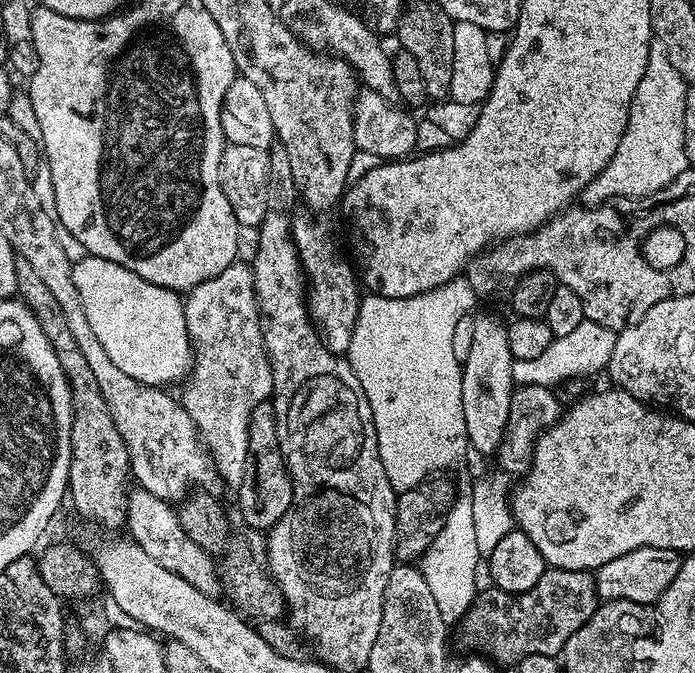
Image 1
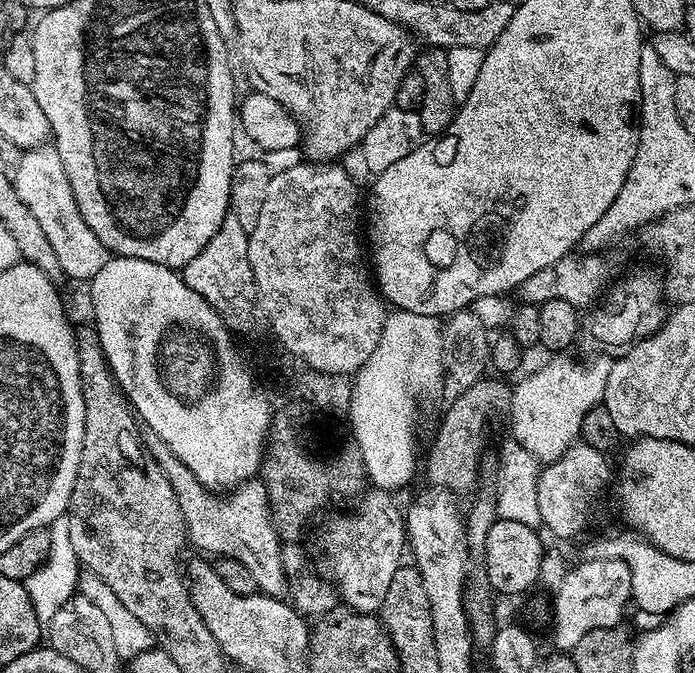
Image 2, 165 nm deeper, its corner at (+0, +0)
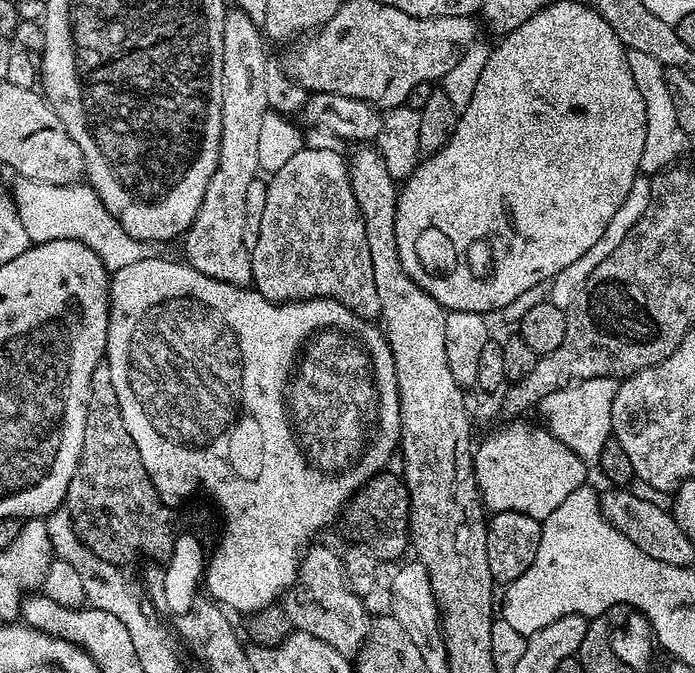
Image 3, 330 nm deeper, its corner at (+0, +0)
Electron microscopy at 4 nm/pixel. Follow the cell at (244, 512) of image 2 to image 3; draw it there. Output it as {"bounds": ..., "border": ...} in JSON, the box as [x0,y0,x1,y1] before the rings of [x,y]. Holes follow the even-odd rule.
{"bounds":[282,548,370,657],"border":[[[324,548],[311,549],[312,557],[305,559],[296,573],[296,583],[283,597],[282,607],[293,629],[322,638],[326,646],[334,646],[343,656],[355,657],[365,645],[368,637],[370,613],[360,601],[361,593],[348,583],[343,563],[336,562],[333,568],[324,568],[328,564],[328,552]]]}

